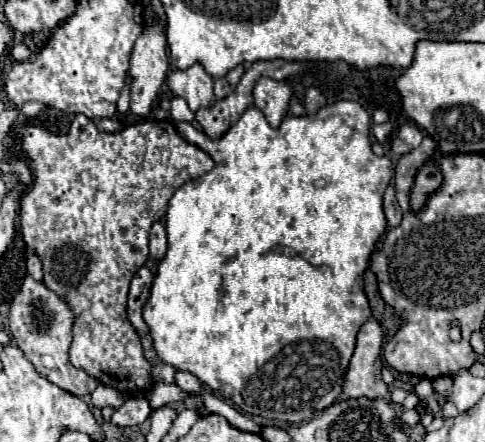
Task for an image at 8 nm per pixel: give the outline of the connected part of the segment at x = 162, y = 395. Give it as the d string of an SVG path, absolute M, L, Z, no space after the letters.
M156 383L154 389L150 389L150 391L146 393L146 399L148 399L148 403L150 403L152 409L162 407L164 403L184 401L184 399L188 399L188 397L190 397L190 393L184 391L184 389L180 389L180 387L174 385L174 383Z

